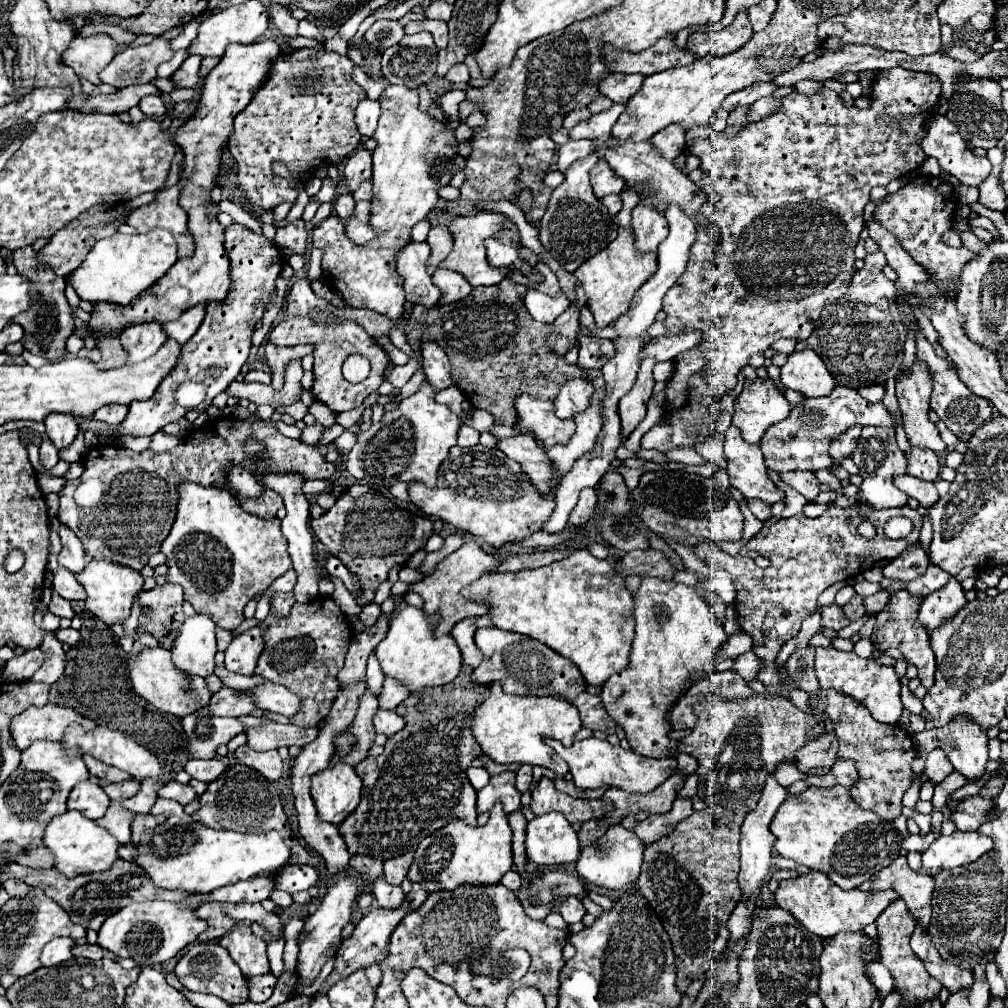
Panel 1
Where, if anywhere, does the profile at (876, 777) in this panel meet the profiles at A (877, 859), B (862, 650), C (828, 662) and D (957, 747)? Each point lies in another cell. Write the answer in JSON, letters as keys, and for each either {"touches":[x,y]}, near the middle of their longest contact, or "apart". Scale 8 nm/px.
{"A":{"touches":[868,809]},"B":"apart","C":{"touches":[862,704]},"D":{"touches":[914,745]}}

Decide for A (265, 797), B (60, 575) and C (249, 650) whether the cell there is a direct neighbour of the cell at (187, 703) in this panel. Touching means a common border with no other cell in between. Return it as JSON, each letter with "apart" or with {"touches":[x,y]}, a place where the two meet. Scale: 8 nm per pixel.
{"A":"apart","B":"apart","C":"apart"}

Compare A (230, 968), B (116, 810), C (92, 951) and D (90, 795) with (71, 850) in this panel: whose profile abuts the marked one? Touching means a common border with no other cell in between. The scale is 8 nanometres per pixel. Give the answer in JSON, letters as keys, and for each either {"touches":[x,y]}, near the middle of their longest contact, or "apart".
{"A":"apart","B":{"touches":[107,831]},"C":"apart","D":{"touches":[82,814]}}

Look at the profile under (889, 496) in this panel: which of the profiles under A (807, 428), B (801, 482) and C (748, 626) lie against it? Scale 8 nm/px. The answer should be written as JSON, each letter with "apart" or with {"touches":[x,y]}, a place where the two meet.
{"A":{"touches":[879,426]},"B":"apart","C":{"touches":[881,508]}}

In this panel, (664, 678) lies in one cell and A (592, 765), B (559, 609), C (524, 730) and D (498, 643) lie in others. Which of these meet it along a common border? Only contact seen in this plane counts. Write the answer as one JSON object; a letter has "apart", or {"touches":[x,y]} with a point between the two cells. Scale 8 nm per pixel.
{"A":{"touches":[652,757]},"B":{"touches":[631,645]},"C":"apart","D":{"touches":[607,710]}}

